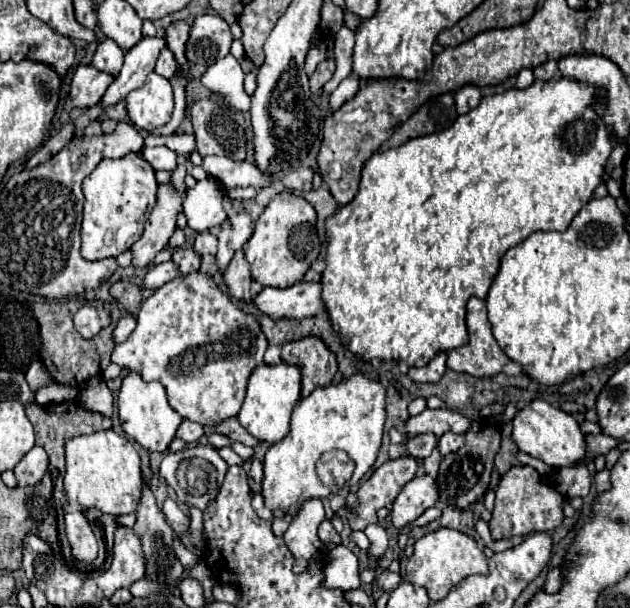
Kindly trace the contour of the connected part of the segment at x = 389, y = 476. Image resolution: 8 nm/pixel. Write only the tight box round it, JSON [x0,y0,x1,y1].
[346,455,418,531]

